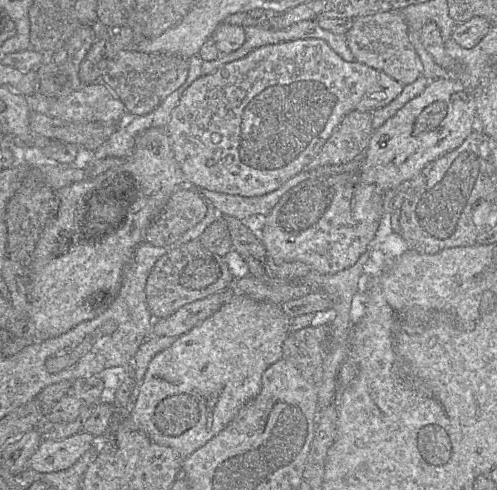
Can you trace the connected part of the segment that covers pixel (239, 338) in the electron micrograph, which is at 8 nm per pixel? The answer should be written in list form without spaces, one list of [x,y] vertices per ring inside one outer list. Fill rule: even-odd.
[[[237,294],[230,302],[223,305],[217,312],[198,326],[177,337],[176,341],[169,348],[153,357],[148,365],[144,379],[140,384],[137,401],[130,411],[130,419],[133,425],[155,443],[171,447],[183,458],[187,458],[190,454],[221,432],[233,420],[241,407],[260,393],[262,389],[263,373],[270,365],[283,358],[283,345],[290,334],[289,327],[291,320],[292,319],[283,311],[282,304],[260,302],[246,295]]]

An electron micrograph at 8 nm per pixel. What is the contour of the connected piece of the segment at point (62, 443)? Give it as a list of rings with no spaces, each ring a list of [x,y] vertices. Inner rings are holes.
[[[81,431],[61,440],[42,440],[28,461],[28,469],[50,473],[71,467],[99,438]]]

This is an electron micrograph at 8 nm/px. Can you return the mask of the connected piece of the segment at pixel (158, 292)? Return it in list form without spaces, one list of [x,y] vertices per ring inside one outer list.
[[[194,239],[157,260],[146,283],[147,306],[155,320],[164,319],[187,304],[225,289],[234,281],[224,256],[212,253],[199,239]]]

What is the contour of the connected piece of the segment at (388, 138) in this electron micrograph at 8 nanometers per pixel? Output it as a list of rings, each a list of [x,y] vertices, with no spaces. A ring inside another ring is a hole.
[[[447,79],[430,81],[420,95],[374,130],[357,178],[361,183],[374,184],[383,193],[393,191],[415,178],[430,162],[461,146],[476,125],[475,100],[461,82]]]

